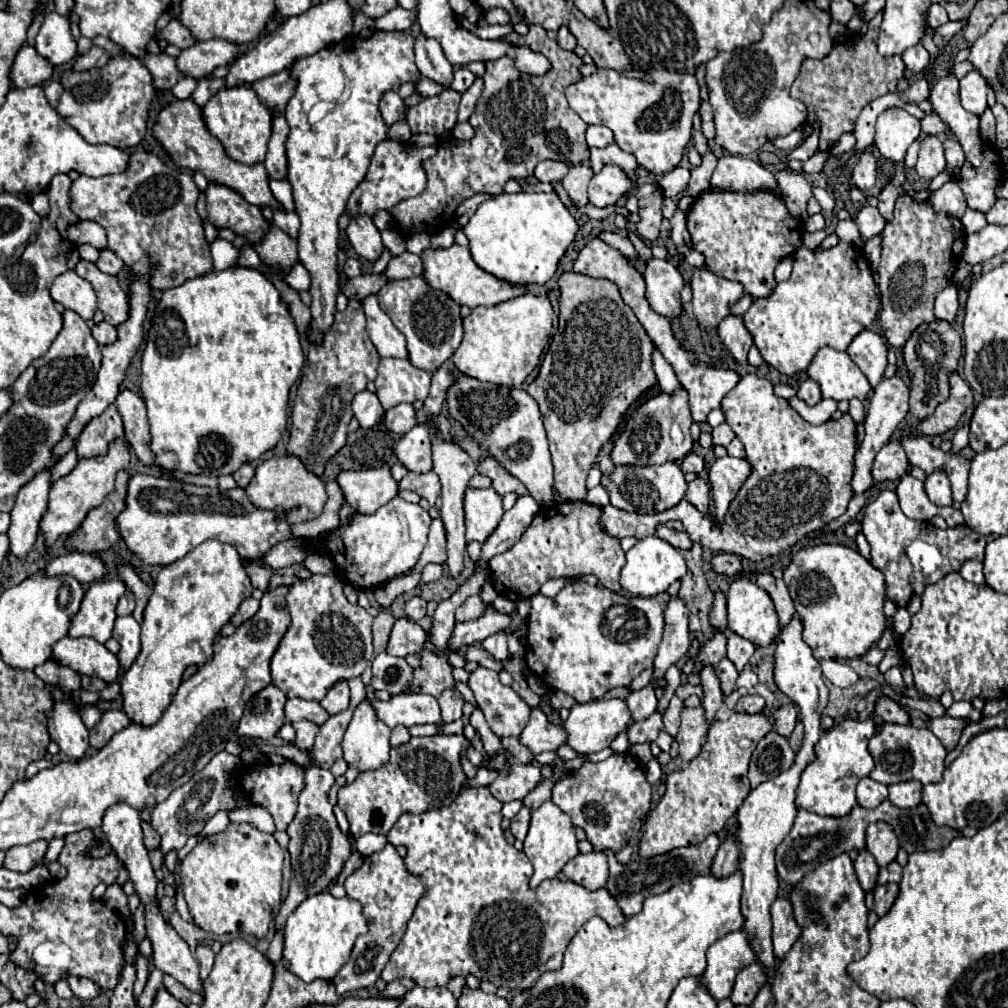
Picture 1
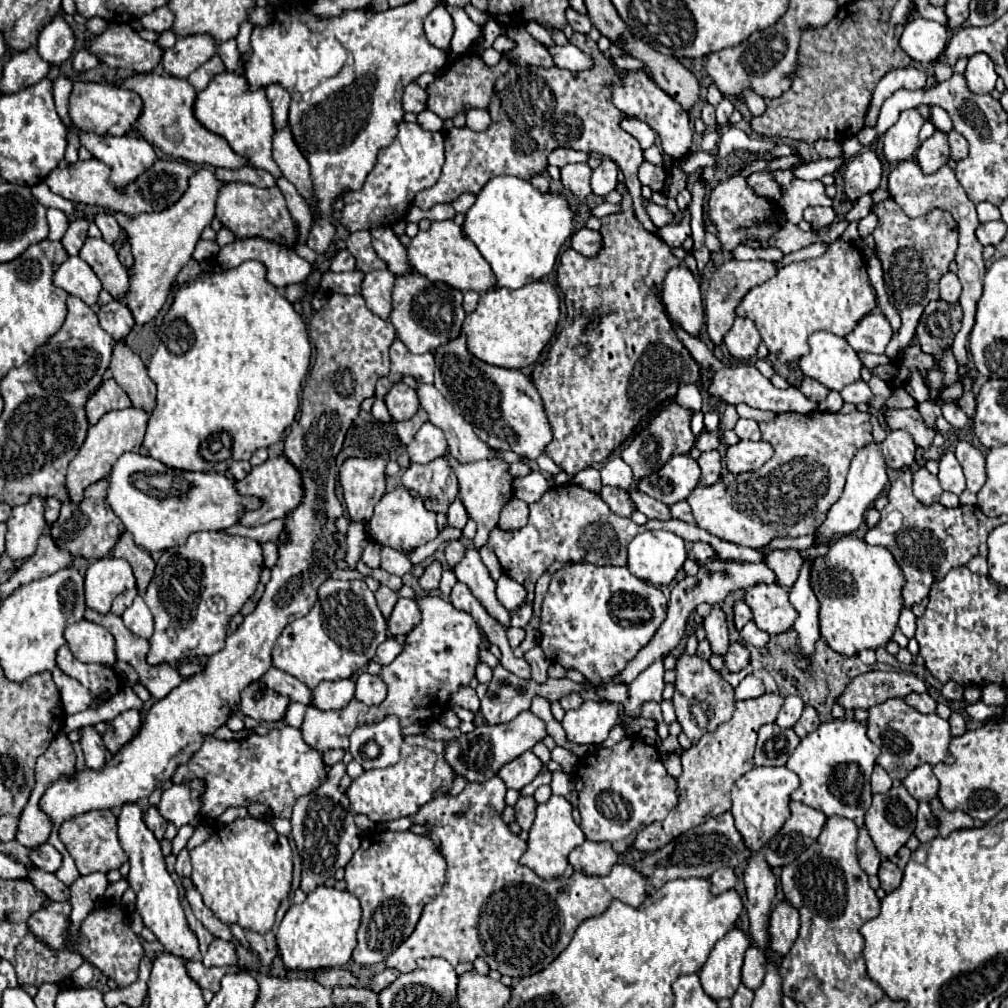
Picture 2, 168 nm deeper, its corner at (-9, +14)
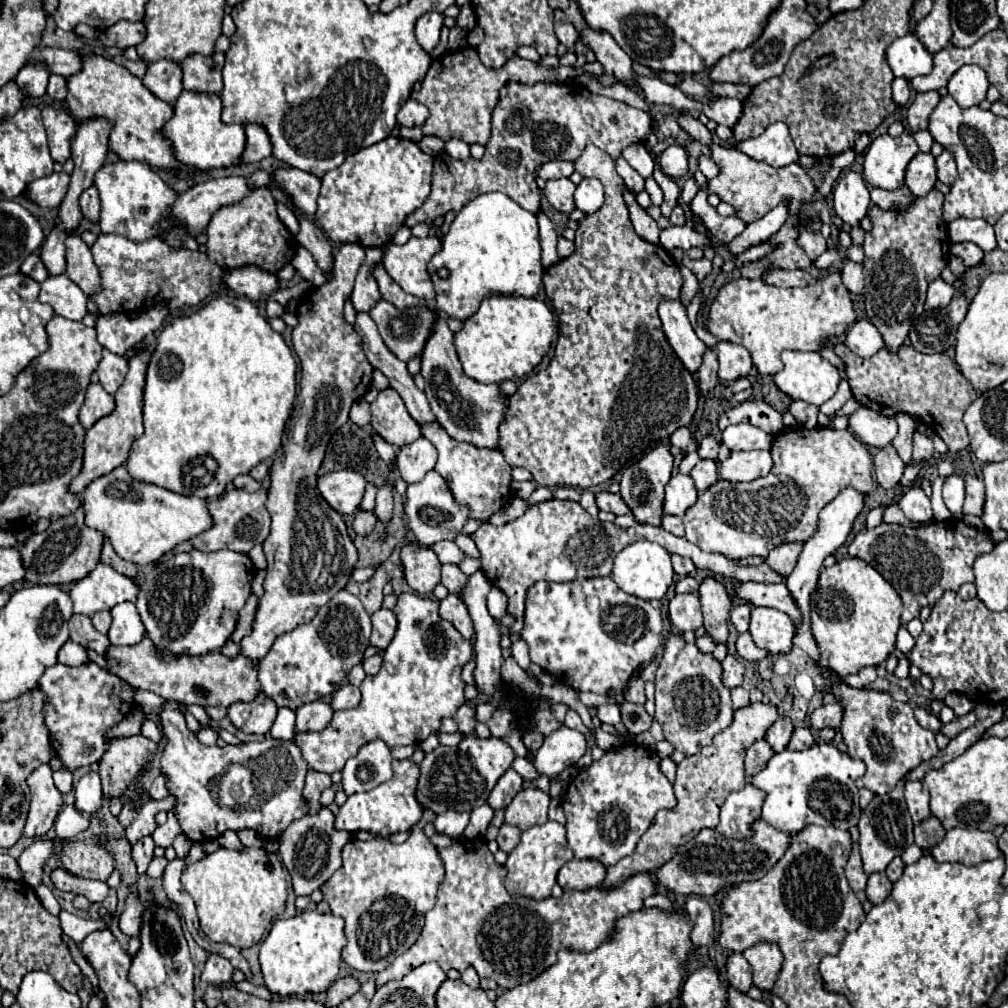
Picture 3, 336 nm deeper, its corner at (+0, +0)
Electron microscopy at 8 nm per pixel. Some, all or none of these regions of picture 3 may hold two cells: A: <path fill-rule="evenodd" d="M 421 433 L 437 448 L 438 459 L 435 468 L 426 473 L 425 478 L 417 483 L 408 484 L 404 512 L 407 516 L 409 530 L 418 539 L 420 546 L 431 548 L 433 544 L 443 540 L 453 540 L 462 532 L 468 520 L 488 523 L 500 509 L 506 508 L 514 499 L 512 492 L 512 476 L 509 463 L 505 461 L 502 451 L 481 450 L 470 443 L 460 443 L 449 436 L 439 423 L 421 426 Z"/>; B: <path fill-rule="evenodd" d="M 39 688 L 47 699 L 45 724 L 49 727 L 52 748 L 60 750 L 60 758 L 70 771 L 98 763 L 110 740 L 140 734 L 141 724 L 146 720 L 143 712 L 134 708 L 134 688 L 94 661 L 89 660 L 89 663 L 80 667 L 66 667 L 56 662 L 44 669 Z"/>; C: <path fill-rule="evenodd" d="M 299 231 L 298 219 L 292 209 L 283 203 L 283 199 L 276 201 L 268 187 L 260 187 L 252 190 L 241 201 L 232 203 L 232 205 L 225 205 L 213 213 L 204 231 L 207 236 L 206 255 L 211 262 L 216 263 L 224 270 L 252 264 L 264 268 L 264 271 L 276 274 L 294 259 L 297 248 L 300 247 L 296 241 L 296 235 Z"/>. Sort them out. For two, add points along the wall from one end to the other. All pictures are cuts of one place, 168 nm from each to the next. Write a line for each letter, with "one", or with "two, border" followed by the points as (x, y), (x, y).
A: two, border (433, 470), (446, 482), (453, 499), (468, 511), (469, 519)
B: two, border (134, 708), (104, 733), (104, 736), (110, 739)
C: two, border (276, 201), (275, 210), (278, 219), (295, 236)

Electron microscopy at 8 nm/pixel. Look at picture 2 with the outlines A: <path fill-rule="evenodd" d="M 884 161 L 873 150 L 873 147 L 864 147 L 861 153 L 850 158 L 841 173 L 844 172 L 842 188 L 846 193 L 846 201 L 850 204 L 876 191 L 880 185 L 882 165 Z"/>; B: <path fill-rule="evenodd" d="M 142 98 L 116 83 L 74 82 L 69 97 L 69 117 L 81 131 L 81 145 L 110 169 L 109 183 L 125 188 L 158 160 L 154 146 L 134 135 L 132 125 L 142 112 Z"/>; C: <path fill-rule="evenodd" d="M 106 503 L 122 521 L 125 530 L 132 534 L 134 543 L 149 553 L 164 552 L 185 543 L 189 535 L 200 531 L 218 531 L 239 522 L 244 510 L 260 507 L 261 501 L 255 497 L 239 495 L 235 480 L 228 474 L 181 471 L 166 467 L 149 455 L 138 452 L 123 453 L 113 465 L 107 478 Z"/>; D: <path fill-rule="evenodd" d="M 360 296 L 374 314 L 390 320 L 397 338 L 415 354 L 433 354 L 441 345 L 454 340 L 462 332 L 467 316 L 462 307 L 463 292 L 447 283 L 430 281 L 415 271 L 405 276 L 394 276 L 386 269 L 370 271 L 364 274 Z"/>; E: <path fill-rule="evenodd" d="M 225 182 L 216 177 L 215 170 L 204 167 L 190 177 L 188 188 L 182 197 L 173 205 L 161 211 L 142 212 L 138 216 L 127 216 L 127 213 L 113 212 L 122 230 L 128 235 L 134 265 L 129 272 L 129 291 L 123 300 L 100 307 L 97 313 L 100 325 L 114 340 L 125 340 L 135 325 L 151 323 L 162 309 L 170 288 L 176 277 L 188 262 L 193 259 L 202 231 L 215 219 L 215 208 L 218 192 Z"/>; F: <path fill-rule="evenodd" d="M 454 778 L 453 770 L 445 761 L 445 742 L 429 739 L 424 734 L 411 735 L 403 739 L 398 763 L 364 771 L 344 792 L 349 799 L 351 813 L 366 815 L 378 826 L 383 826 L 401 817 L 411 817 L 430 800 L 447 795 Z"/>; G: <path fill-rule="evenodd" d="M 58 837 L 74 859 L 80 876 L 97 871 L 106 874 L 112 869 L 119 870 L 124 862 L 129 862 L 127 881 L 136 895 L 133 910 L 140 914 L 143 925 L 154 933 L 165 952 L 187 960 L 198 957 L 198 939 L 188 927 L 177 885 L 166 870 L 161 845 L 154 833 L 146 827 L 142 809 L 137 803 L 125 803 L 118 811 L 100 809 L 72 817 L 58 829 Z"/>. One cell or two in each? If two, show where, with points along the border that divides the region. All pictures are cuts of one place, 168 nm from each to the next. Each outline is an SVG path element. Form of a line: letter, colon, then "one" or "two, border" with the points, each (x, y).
A: one
B: two, border (81, 132), (94, 132), (100, 135), (131, 133)
C: one
D: two, border (395, 276), (390, 293), (391, 308), (388, 319)
E: two, border (124, 299), (131, 312), (136, 324)
F: one
G: two, border (116, 811), (117, 837), (129, 861)

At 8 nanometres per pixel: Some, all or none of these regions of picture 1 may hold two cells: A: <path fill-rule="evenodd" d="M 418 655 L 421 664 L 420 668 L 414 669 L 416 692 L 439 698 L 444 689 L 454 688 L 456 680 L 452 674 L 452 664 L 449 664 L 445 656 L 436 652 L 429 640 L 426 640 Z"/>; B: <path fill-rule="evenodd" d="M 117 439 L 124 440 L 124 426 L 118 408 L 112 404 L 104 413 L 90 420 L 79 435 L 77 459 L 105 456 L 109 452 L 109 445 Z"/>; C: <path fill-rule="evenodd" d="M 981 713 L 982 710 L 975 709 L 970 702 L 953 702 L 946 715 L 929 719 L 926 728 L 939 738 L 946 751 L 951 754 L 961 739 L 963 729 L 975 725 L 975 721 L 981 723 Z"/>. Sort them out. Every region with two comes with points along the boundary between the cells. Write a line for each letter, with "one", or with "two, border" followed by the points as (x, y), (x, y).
A: one
B: one
C: two, border (946, 715), (965, 717), (971, 725)

